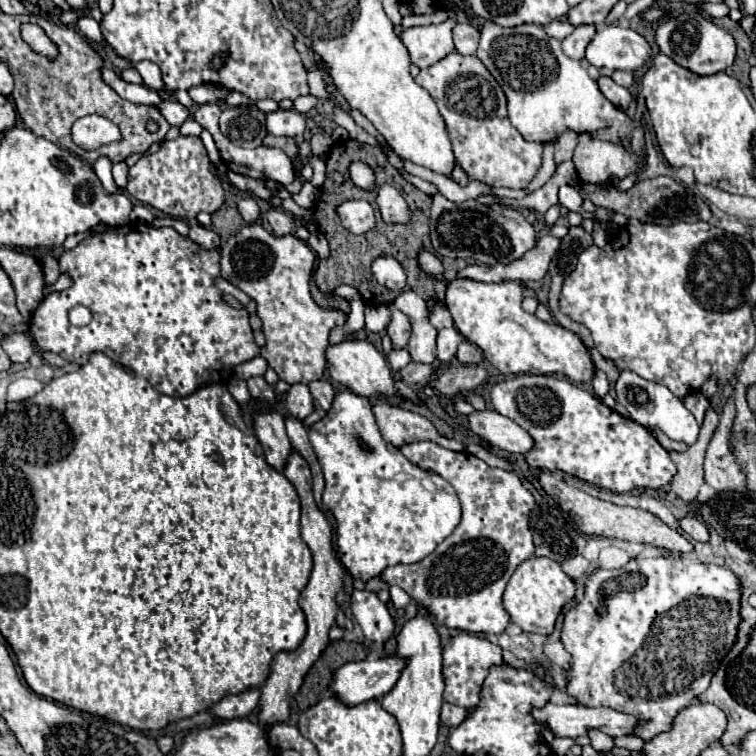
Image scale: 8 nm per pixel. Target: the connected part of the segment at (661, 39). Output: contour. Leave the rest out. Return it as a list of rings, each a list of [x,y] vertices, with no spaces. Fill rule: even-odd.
[[[683,11],[681,15],[659,21],[655,29],[655,41],[661,53],[665,53],[675,63],[687,67],[697,75],[715,75],[719,71],[725,71],[733,63],[735,53],[733,37],[729,35],[729,31],[717,27],[711,19],[703,17],[699,11]]]

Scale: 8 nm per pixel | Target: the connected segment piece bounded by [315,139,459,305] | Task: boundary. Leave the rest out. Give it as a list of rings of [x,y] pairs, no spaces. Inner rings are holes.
[[[345,141],[343,147],[337,149],[339,155],[331,155],[331,173],[333,171],[341,171],[345,175],[349,175],[349,163],[353,161],[363,161],[367,163],[369,167],[375,167],[375,177],[377,177],[377,183],[391,183],[399,189],[399,193],[405,197],[405,201],[409,203],[409,209],[413,213],[411,221],[407,225],[399,225],[395,229],[389,229],[389,225],[385,225],[383,221],[377,223],[371,231],[367,231],[365,235],[353,235],[349,233],[345,227],[341,227],[341,219],[337,215],[337,205],[343,201],[343,199],[351,199],[351,195],[345,197],[345,191],[343,189],[351,189],[351,179],[345,179],[343,185],[333,185],[331,179],[327,179],[321,187],[321,193],[319,193],[319,201],[315,205],[315,217],[317,217],[317,227],[323,231],[323,235],[327,237],[329,241],[329,247],[331,247],[331,257],[329,259],[323,259],[319,261],[319,269],[315,271],[315,283],[317,287],[323,291],[323,293],[333,293],[335,287],[339,287],[341,283],[347,283],[347,285],[353,285],[363,301],[367,305],[383,305],[385,303],[385,287],[379,285],[371,275],[369,275],[369,267],[371,267],[371,261],[381,255],[381,253],[387,253],[387,255],[393,255],[405,269],[407,273],[407,287],[411,287],[413,291],[417,291],[423,299],[437,299],[437,301],[443,301],[445,299],[445,289],[449,285],[449,281],[455,279],[457,271],[459,271],[459,265],[453,261],[453,259],[447,259],[443,263],[443,277],[441,279],[435,279],[431,275],[427,275],[421,267],[419,267],[419,253],[421,251],[431,251],[433,253],[433,247],[431,247],[431,241],[429,241],[429,207],[431,207],[431,197],[425,195],[423,191],[419,191],[417,187],[413,187],[411,183],[407,183],[391,165],[389,161],[385,159],[381,147],[371,147],[371,145],[359,145],[359,141]]]

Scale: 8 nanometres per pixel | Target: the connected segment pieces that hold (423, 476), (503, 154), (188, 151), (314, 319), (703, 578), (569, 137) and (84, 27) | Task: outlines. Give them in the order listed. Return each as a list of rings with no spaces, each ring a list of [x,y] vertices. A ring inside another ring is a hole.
[[[343,389],[339,393],[335,393],[335,399],[333,399],[333,405],[331,409],[327,411],[327,415],[323,417],[323,421],[317,421],[315,425],[309,427],[309,439],[311,439],[311,445],[313,445],[313,451],[319,459],[319,465],[323,469],[323,475],[325,475],[325,491],[323,491],[323,507],[329,509],[335,519],[337,519],[337,553],[339,553],[339,559],[341,563],[345,565],[345,569],[355,577],[355,579],[363,579],[363,581],[369,581],[371,577],[377,577],[381,575],[381,571],[385,571],[385,567],[389,565],[399,565],[399,563],[417,563],[421,559],[425,559],[429,553],[433,553],[433,549],[453,533],[453,529],[459,525],[461,521],[461,505],[459,505],[459,499],[457,499],[457,493],[453,491],[453,487],[439,475],[435,473],[429,473],[429,471],[423,471],[419,469],[417,465],[409,463],[405,459],[405,455],[401,455],[401,451],[397,447],[393,447],[389,441],[383,439],[379,427],[377,427],[377,421],[375,421],[375,415],[371,411],[371,401],[367,397],[359,397],[355,393],[351,393],[349,389]]]
[[[449,53],[433,67],[421,69],[415,81],[435,99],[453,143],[453,153],[469,179],[483,181],[491,187],[525,189],[541,169],[543,143],[533,143],[509,123],[507,99],[501,85],[475,55]]]
[[[183,137],[163,141],[157,153],[143,155],[131,169],[127,177],[127,193],[143,205],[151,205],[169,217],[191,221],[197,213],[215,213],[223,201],[225,193],[221,181],[207,157],[207,149],[199,137]]]
[[[259,225],[259,233],[235,235],[221,253],[221,275],[247,293],[257,303],[257,317],[263,323],[265,345],[259,355],[285,383],[311,383],[323,377],[327,367],[325,347],[329,345],[329,333],[335,327],[345,325],[347,315],[339,309],[319,307],[311,293],[309,281],[315,265],[315,253],[311,247],[295,235],[273,237]]]
[[[635,557],[621,569],[601,569],[599,567],[587,577],[583,599],[565,611],[561,643],[571,653],[571,667],[567,669],[567,695],[575,697],[577,705],[583,705],[583,707],[609,707],[609,709],[623,711],[623,713],[637,717],[639,725],[633,729],[633,735],[643,741],[653,739],[661,731],[671,729],[677,713],[683,711],[685,705],[689,705],[701,691],[705,691],[711,685],[711,679],[717,673],[719,661],[733,649],[733,645],[737,641],[739,625],[741,625],[741,581],[727,567],[705,565],[705,563],[685,563],[683,559],[675,559],[675,557],[651,557],[651,559]]]
[[[563,131],[555,141],[555,163],[561,165],[565,159],[573,155],[573,149],[577,145],[577,133],[575,131]]]
[[[83,17],[83,19],[77,21],[77,27],[79,27],[79,31],[81,31],[87,39],[91,39],[93,43],[101,43],[101,41],[103,41],[101,31],[99,31],[99,23],[97,23],[95,19]]]

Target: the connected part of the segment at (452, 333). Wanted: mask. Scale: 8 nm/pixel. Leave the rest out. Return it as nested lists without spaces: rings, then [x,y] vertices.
[[[455,327],[439,331],[439,335],[437,335],[437,357],[443,365],[447,365],[455,359],[455,351],[457,351],[457,345],[461,341],[463,341],[463,337]]]

